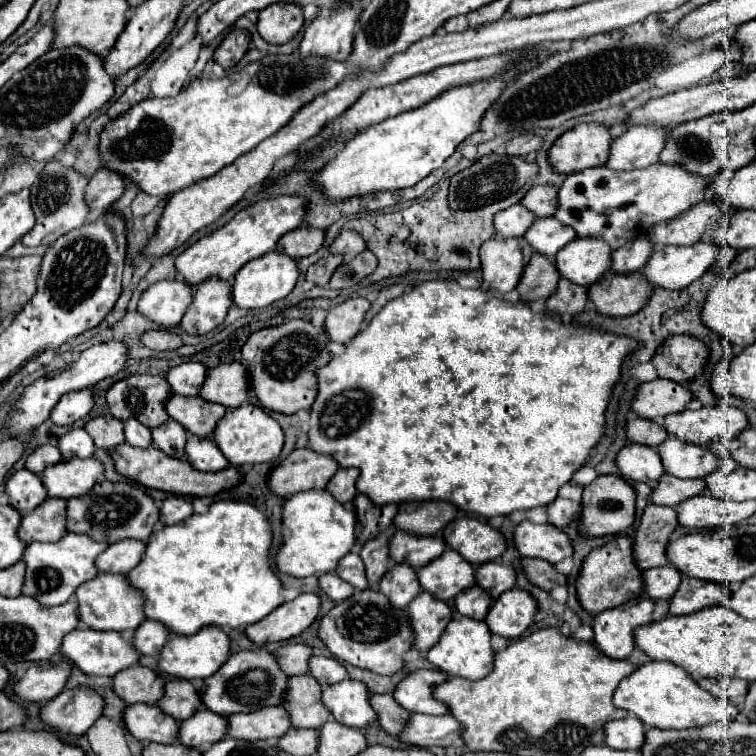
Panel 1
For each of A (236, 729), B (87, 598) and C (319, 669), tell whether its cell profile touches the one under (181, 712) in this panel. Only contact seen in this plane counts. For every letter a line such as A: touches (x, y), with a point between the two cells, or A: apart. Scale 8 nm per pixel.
A: apart
B: apart
C: apart

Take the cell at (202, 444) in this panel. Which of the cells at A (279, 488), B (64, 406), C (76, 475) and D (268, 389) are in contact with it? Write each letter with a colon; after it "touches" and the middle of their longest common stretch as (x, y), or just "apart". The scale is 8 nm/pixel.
A: apart
B: apart
C: apart
D: apart

